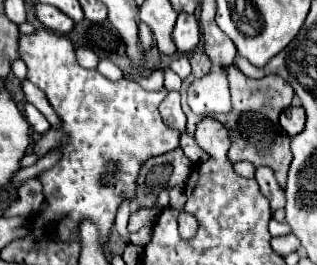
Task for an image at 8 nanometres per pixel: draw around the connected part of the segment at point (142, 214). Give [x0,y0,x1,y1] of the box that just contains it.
[128,207,160,233]

